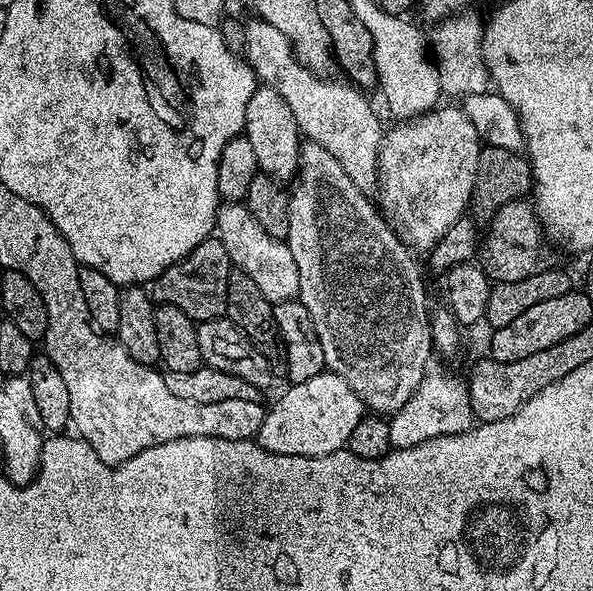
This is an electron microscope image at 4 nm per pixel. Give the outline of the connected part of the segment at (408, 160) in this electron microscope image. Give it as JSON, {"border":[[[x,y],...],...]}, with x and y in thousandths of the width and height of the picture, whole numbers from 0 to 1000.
{"border":[[[735,179],[718,193],[708,195],[705,200],[693,200],[685,205],[673,205],[664,210],[666,217],[654,220],[646,232],[646,242],[639,247],[639,306],[636,311],[636,349],[648,371],[658,377],[666,396],[686,413],[688,420],[698,421],[702,426],[725,426],[728,418],[735,418],[744,408],[744,401],[750,401],[750,394],[757,394],[757,386],[771,376],[772,371],[782,369],[789,362],[794,349],[794,328],[798,327],[798,313],[804,299],[804,272],[811,254],[811,237],[804,218],[798,218],[798,205],[791,205],[791,198],[784,198],[779,179],[747,181]]]}

